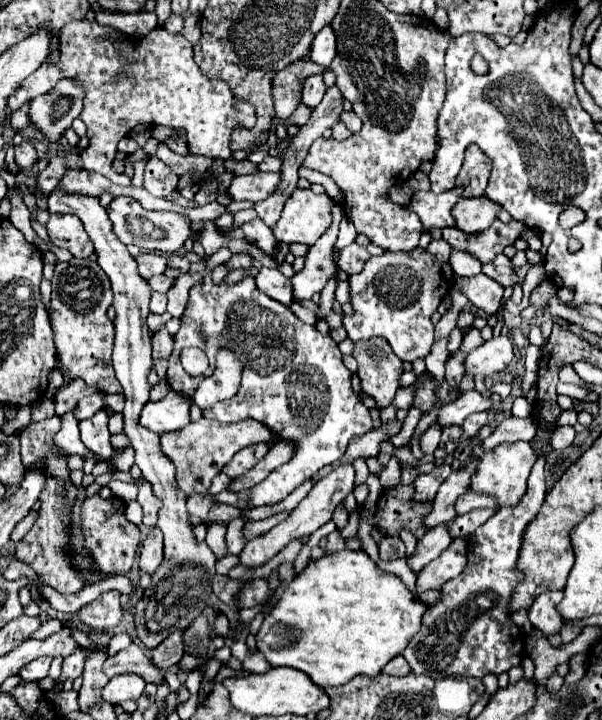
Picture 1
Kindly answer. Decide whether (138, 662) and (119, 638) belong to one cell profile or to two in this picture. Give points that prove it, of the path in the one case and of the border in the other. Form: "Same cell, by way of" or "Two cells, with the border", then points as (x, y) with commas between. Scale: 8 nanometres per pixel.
Two cells, with the border (109, 655), (118, 653), (118, 651), (125, 649), (127, 646), (129, 646), (129, 644), (131, 644), (131, 642), (133, 642)

